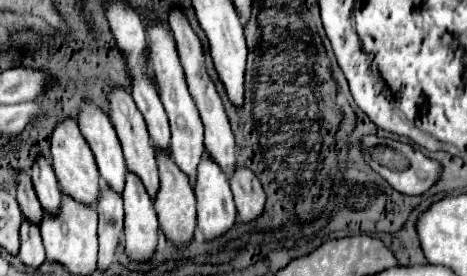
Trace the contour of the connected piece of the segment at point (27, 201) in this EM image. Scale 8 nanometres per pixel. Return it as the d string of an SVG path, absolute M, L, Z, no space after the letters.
M20 172L20 176L18 176L16 198L18 198L18 204L20 204L20 210L22 210L24 218L28 222L34 222L36 226L40 226L40 218L44 216L44 210L42 210L38 198L36 198L36 192L34 192L30 176L24 174L24 172Z

